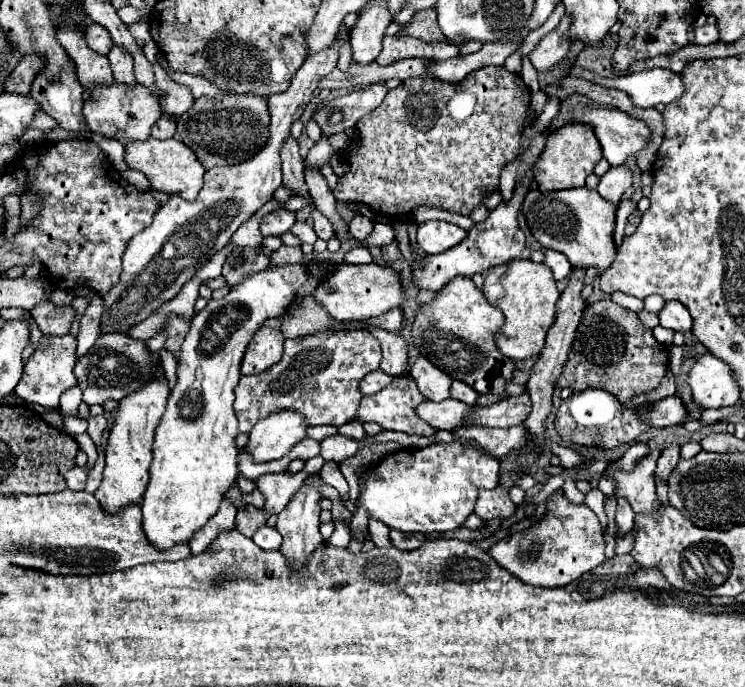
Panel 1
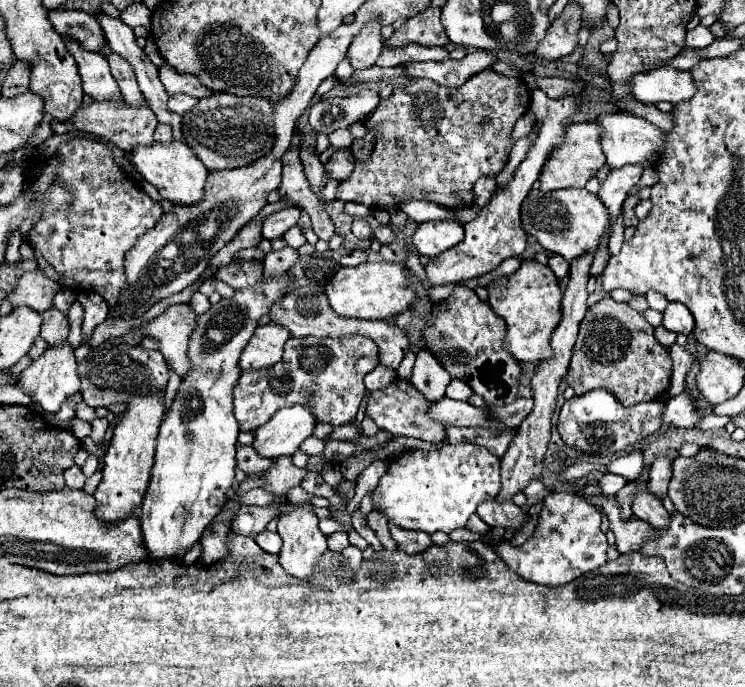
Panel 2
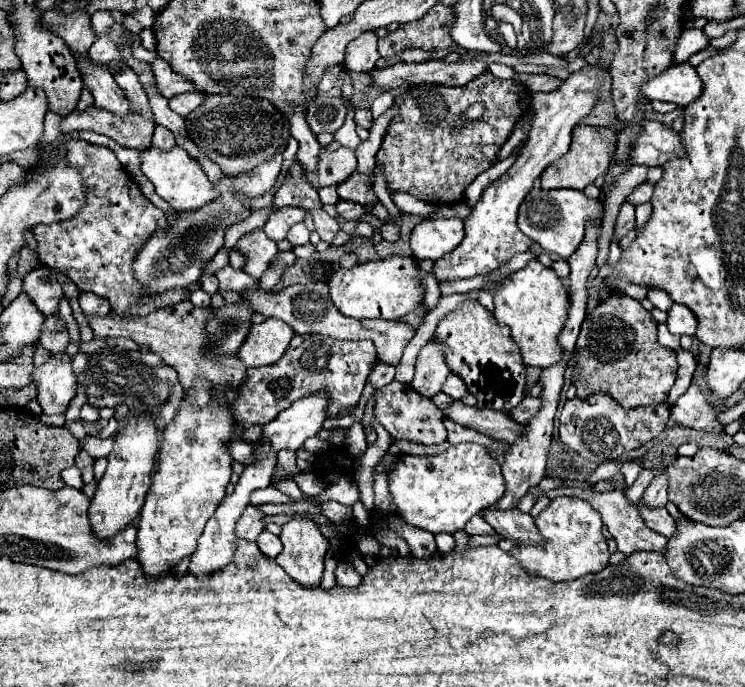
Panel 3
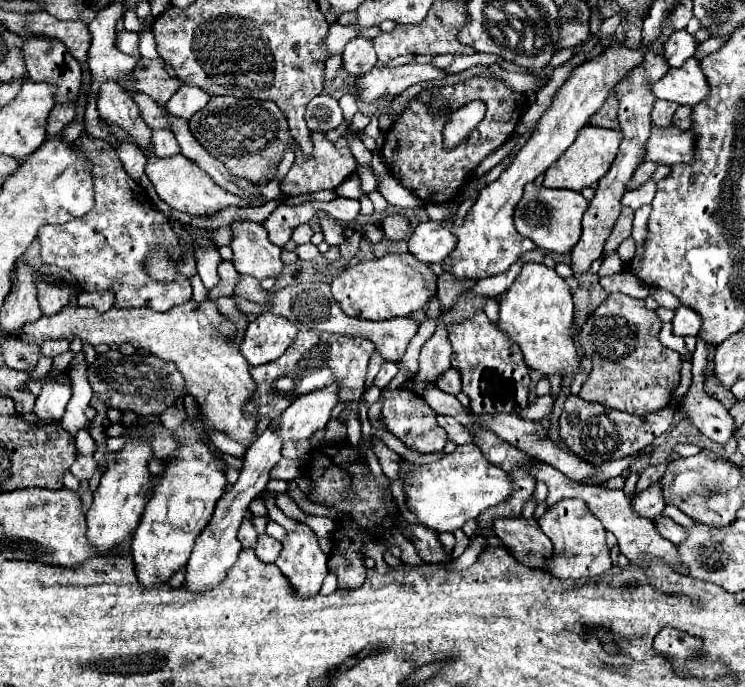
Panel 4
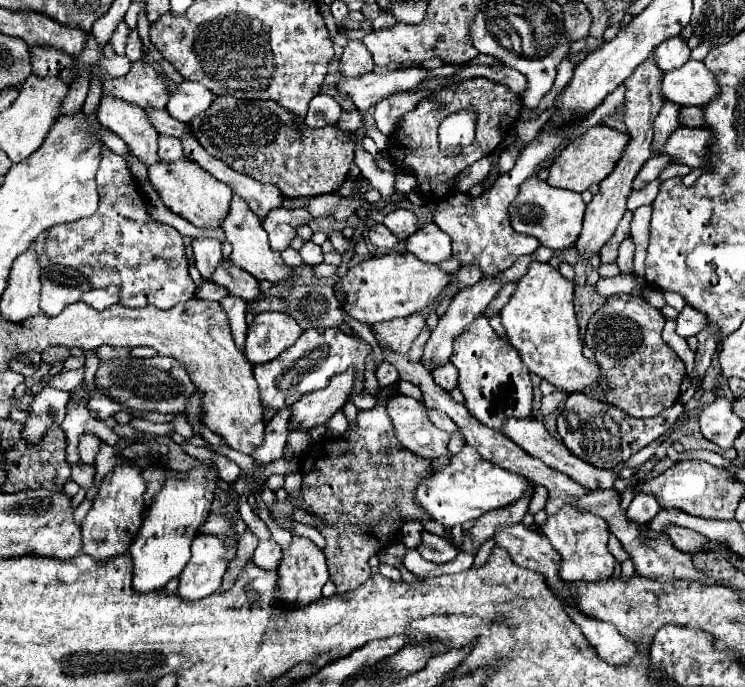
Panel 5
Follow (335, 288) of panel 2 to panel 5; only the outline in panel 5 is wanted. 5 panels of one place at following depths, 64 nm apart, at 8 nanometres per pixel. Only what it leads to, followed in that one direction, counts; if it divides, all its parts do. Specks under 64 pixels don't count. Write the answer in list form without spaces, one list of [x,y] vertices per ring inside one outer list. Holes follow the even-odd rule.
[[[384,254],[352,266],[346,276],[334,282],[334,294],[342,310],[364,324],[384,322],[398,316],[410,316],[434,304],[448,284],[448,274],[436,264],[426,264],[414,254]]]

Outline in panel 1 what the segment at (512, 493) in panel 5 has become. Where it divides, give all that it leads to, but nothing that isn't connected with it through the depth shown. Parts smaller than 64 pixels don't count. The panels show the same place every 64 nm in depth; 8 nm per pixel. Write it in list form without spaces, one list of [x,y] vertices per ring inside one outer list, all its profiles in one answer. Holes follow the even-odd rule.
[[[430,444],[420,450],[398,450],[382,458],[366,474],[356,506],[364,506],[370,518],[402,532],[456,530],[474,512],[480,488],[496,488],[500,462],[460,444]]]

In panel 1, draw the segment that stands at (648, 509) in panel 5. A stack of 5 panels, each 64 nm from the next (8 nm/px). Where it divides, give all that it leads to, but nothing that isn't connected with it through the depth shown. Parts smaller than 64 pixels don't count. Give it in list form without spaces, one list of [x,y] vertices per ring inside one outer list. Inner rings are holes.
[[[670,444],[658,458],[658,468],[656,468],[656,476],[662,480],[668,480],[670,472],[676,468],[680,460],[680,444]]]

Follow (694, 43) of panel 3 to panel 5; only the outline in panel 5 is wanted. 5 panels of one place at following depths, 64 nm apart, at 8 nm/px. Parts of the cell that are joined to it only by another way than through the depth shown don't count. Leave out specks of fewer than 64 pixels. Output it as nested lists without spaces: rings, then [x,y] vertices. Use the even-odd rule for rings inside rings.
[[[672,36],[654,50],[654,58],[656,58],[656,64],[660,66],[662,72],[670,72],[674,68],[680,68],[690,58],[688,42],[682,36]]]

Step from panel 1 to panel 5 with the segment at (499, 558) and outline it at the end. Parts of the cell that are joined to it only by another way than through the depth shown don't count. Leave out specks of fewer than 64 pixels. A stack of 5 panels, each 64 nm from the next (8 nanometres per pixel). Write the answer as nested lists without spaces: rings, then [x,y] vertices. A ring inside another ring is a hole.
[[[562,506],[556,514],[546,518],[542,532],[548,536],[556,552],[562,556],[558,564],[558,574],[562,580],[596,582],[596,580],[606,580],[612,576],[614,556],[606,548],[610,530],[602,518],[590,514],[588,510],[576,510],[576,506]]]

